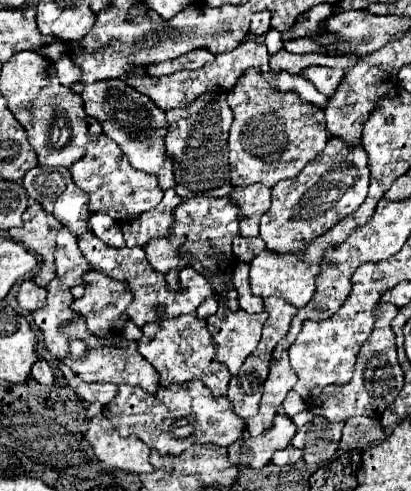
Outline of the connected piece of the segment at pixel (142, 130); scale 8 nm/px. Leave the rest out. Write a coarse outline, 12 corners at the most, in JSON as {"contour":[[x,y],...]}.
{"contour":[[124,78],[80,96],[136,170],[176,184],[164,110]]}

